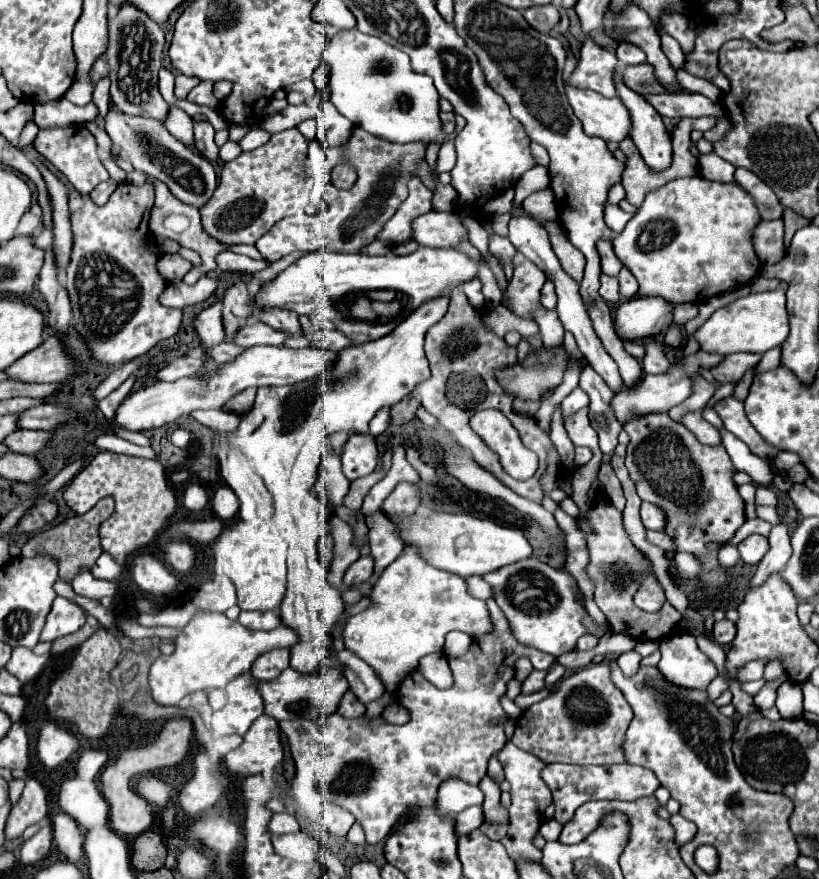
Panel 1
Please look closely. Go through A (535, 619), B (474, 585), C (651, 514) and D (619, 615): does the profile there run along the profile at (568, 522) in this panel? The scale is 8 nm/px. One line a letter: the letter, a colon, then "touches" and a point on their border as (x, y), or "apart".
A: touches (576, 588)
B: apart
C: apart
D: touches (589, 574)

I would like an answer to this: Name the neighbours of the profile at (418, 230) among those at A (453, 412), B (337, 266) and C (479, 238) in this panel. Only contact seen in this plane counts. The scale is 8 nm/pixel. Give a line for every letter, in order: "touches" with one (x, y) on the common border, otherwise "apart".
A: apart
B: touches (438, 247)
C: touches (465, 226)

